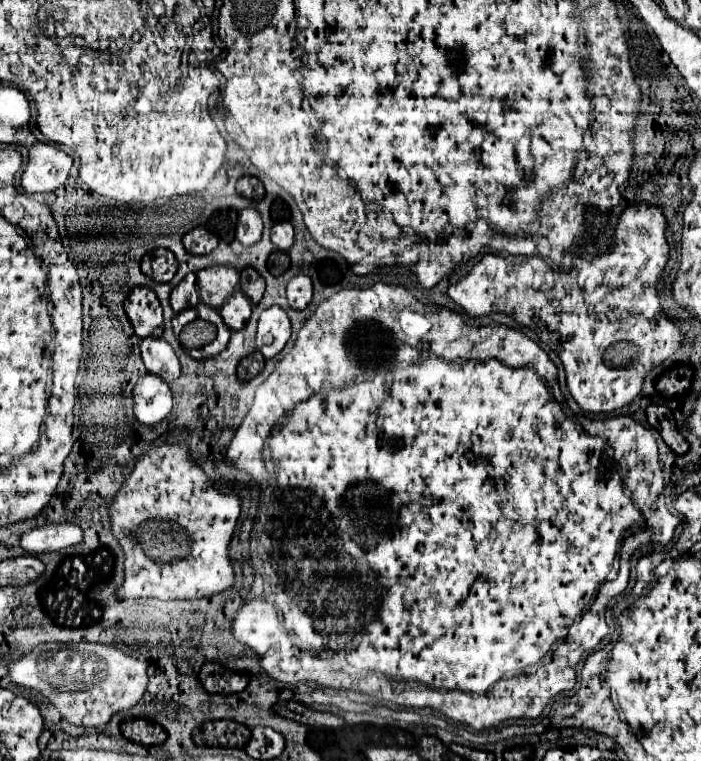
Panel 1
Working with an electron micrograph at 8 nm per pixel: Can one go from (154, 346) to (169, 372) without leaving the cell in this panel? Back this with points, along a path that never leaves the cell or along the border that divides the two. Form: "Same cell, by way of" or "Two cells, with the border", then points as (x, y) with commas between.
Same cell, by way of (164, 358)

